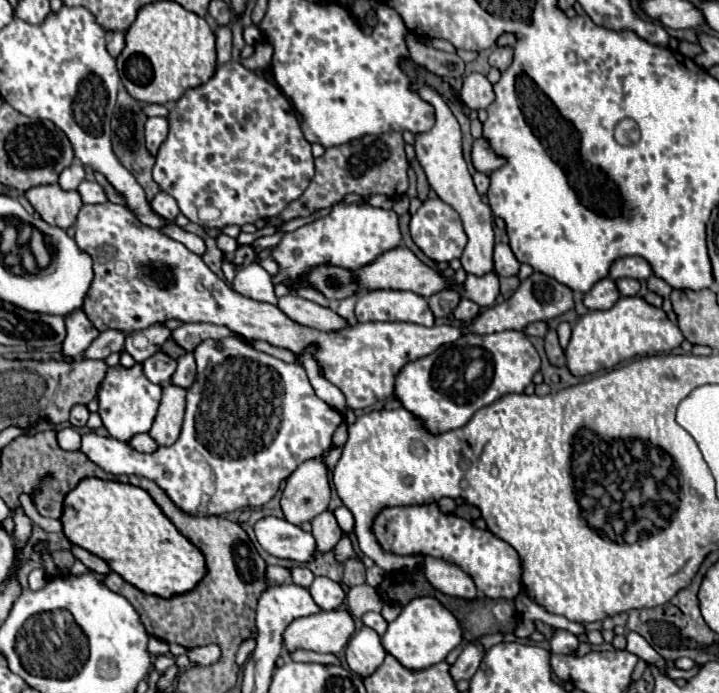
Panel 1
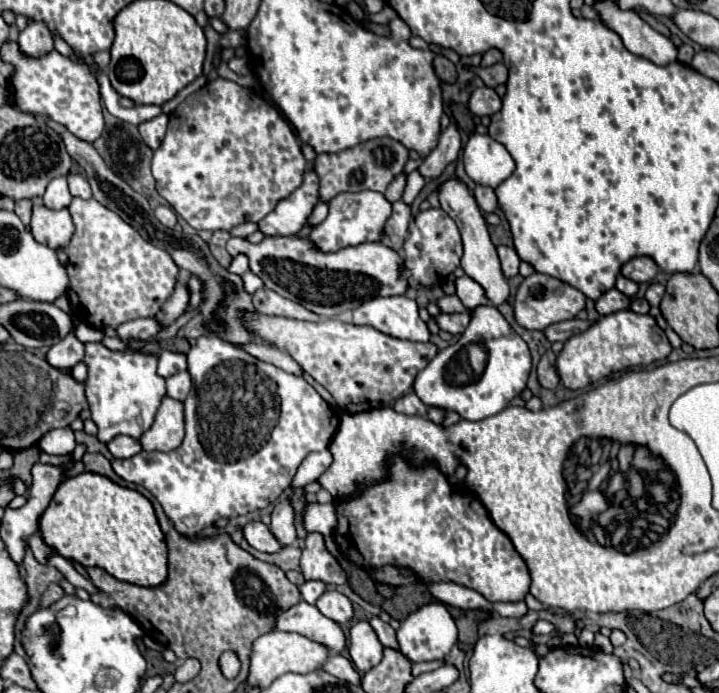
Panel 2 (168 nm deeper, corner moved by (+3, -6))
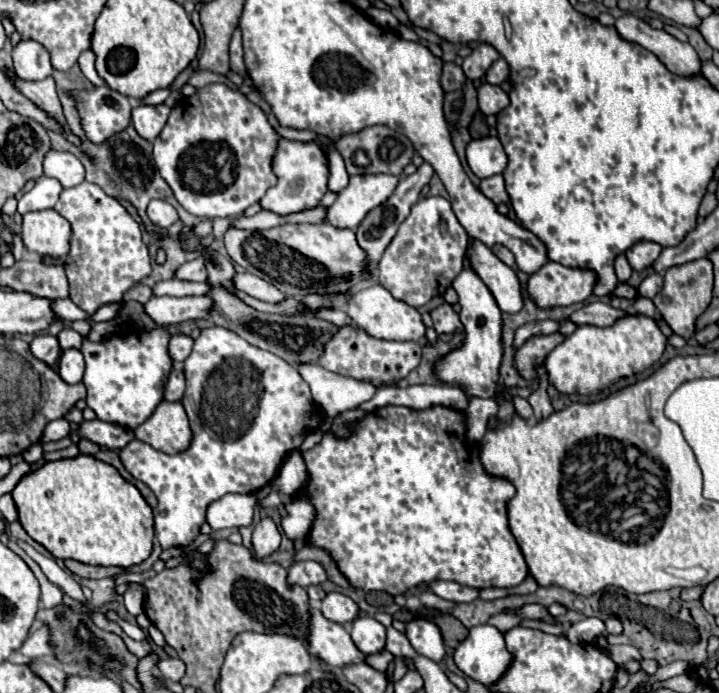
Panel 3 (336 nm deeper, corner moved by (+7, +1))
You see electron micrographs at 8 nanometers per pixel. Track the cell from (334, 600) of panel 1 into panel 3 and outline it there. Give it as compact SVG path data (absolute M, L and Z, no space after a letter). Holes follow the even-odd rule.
M340 592L326 594L326 598L322 600L320 610L322 610L322 614L328 620L338 622L338 624L352 622L358 616L358 612L360 612L360 608L356 606L356 602L352 598L348 598L348 596L340 594Z

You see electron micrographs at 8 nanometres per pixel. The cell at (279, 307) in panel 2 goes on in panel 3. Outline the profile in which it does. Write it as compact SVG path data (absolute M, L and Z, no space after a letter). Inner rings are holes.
M238 272L234 286L262 302L282 302L284 300L284 294L276 286L268 284L266 280L258 278L258 276L252 276L250 272Z

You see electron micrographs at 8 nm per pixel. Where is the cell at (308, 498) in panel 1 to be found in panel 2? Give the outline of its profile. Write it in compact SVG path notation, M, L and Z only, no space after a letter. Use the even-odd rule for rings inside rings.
M288 501L276 503L272 511L272 523L270 523L272 535L280 539L280 545L292 545L296 541L296 529L294 529L294 511Z

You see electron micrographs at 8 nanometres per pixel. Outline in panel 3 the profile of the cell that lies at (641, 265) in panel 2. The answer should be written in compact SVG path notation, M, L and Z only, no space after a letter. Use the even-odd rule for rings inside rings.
M640 242L640 244L634 244L632 248L628 248L626 252L626 258L628 258L628 264L636 270L636 272L642 272L646 270L648 266L654 264L654 260L660 256L660 246L658 244L652 244L652 242Z

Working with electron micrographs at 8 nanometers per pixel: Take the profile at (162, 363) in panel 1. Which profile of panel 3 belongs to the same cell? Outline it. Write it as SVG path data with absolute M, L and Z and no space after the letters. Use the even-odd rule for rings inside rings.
M178 334L178 336L172 336L170 338L170 346L168 346L168 354L174 362L184 362L192 350L192 338L190 336L184 336L184 334Z

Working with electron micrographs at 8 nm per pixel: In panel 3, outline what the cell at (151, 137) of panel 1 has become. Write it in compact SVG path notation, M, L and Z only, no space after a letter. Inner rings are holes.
M166 104L136 106L132 110L132 124L142 138L152 142L160 134L160 130L164 128L168 114L170 114L170 108Z

